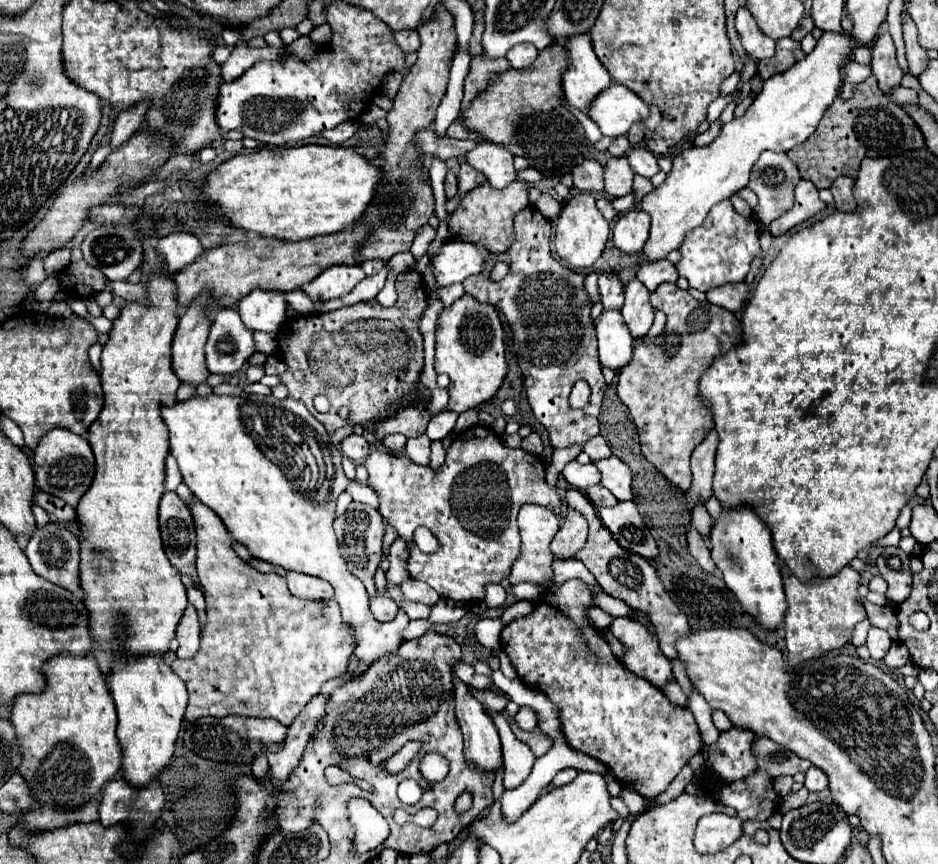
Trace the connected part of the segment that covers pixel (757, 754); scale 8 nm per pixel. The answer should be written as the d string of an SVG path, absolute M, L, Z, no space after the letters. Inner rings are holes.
M758 737L756 743L752 745L754 751L754 759L758 763L758 767L766 773L770 773L772 777L778 777L778 775L796 775L798 771L808 771L808 767L812 767L810 761L806 759L798 759L794 753L790 751L784 751L770 739L766 737Z

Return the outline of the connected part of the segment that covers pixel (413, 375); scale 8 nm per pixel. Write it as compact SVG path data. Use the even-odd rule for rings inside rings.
M404 271L396 277L396 291L398 291L398 301L392 307L382 307L374 299L372 301L362 301L350 307L340 307L330 313L322 315L312 315L312 317L296 317L286 323L286 327L278 333L278 347L282 353L282 359L288 363L288 371L282 375L282 383L288 387L288 397L302 401L308 411L324 423L326 431L332 433L338 427L354 427L362 425L364 429L370 429L374 423L384 419L386 415L394 415L400 407L418 401L418 381L420 373L424 367L424 349L422 349L422 333L418 329L420 317L424 309L428 307L428 291L422 275L418 271ZM322 331L328 331L332 337L332 347L326 343L320 343L318 337ZM300 369L306 375L306 385L300 385L294 379L294 371ZM316 395L326 395L332 409L328 413L318 413L314 409L312 399ZM348 407L350 415L348 419L340 417L340 409Z

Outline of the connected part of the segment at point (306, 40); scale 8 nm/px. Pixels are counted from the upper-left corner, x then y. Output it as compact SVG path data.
M298 37L292 45L290 51L298 55L298 59L310 59L310 55L316 53L316 45L310 41L310 37Z

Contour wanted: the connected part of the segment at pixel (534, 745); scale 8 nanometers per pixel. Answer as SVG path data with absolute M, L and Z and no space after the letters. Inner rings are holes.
M516 726L514 734L520 741L530 747L536 758L548 752L553 744L552 740L545 736L539 729L523 731Z

